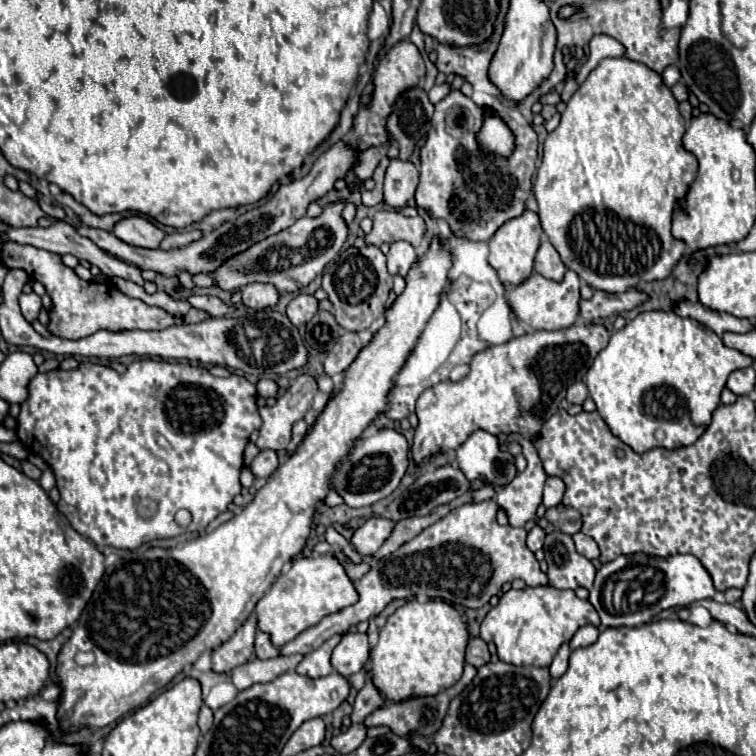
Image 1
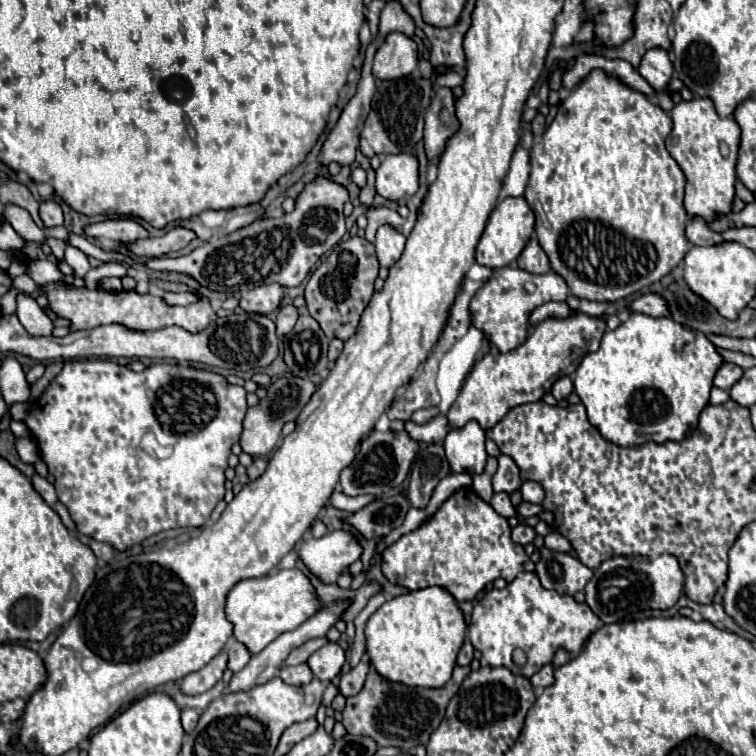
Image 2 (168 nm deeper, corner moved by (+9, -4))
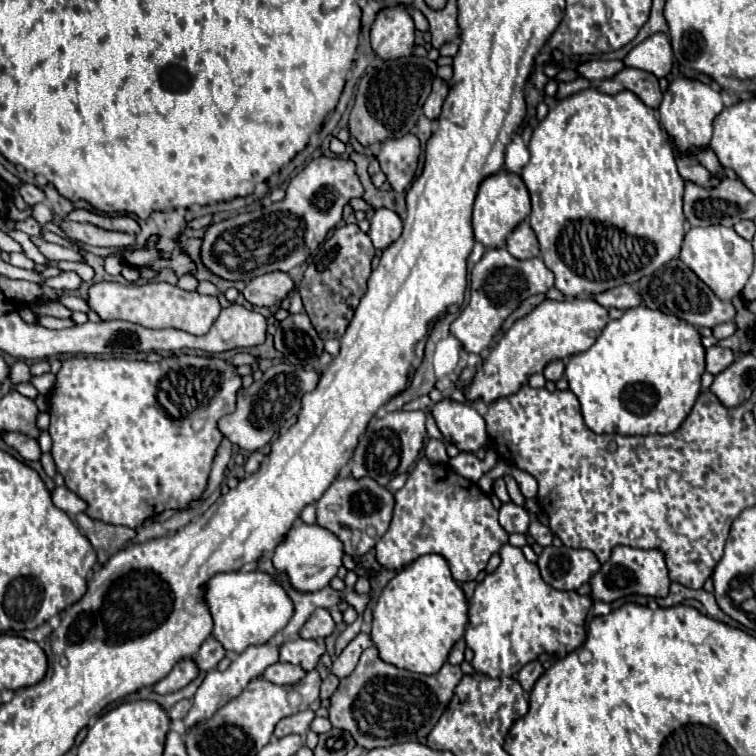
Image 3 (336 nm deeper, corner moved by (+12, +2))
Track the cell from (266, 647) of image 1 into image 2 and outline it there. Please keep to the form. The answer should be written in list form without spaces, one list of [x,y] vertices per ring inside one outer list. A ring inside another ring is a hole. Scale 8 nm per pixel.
[[[229,638],[229,642],[227,642],[227,652],[229,652],[229,664],[227,664],[227,668],[229,670],[233,670],[233,672],[239,672],[239,670],[243,670],[245,666],[247,666],[247,662],[251,660],[251,652],[247,650],[247,646],[243,646],[239,640],[235,640],[235,638]]]

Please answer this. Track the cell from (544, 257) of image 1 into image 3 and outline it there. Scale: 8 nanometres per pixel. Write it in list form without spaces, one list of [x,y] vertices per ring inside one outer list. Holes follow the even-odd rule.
[[[526,220],[520,222],[510,232],[510,236],[506,238],[506,250],[518,260],[540,256],[540,250],[538,250],[538,244],[536,244],[536,234],[532,232],[532,228]]]

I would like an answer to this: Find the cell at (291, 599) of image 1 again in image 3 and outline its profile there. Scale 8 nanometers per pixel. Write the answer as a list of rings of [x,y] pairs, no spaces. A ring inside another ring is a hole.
[[[255,562],[246,564],[238,571],[216,574],[204,584],[204,604],[214,622],[212,638],[216,638],[230,654],[240,654],[254,644],[266,644],[288,624],[294,612],[282,586],[256,567]]]

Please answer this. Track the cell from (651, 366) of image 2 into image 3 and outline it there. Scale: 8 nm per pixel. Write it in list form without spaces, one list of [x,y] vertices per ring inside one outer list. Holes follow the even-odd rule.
[[[646,306],[628,308],[622,318],[610,320],[602,334],[596,338],[592,348],[574,354],[566,360],[564,376],[570,390],[580,400],[584,422],[596,434],[618,432],[618,434],[670,434],[678,430],[684,418],[690,414],[698,394],[700,376],[704,372],[704,346],[700,334],[694,326],[684,324],[684,320],[664,314],[660,310],[650,310]]]

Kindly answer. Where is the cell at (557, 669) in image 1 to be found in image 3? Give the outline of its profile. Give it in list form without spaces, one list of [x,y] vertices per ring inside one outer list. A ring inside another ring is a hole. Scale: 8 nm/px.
[[[528,662],[528,664],[520,670],[518,682],[520,682],[520,686],[524,688],[524,692],[530,692],[530,690],[532,690],[534,682],[542,676],[542,672],[544,672],[544,668],[542,668],[540,662]]]

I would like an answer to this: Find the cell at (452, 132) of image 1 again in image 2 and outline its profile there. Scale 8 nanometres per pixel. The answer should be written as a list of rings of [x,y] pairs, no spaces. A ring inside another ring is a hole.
[[[437,88],[431,106],[425,114],[425,154],[429,164],[437,164],[447,140],[459,130],[459,120],[455,116],[455,100],[449,88]]]

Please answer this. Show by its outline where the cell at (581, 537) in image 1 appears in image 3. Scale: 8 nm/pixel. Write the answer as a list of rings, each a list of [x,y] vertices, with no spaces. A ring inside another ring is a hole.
[[[532,518],[530,528],[528,528],[528,534],[530,534],[540,546],[550,546],[550,544],[552,544],[552,538],[554,538],[554,534],[550,532],[550,528],[544,526],[544,524],[540,524],[536,518]]]

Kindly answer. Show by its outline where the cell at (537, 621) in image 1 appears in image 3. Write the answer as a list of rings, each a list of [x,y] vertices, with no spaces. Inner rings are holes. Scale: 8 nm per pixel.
[[[504,544],[500,558],[500,566],[478,582],[470,598],[470,622],[464,634],[466,646],[474,652],[474,670],[488,678],[516,676],[524,664],[540,654],[564,658],[580,648],[586,640],[586,618],[592,608],[590,596],[544,584],[538,566],[528,562],[520,548]]]

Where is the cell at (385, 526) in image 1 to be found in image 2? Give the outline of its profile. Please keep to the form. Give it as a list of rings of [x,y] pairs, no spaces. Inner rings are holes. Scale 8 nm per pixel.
[[[335,530],[323,538],[305,538],[299,556],[305,566],[323,582],[337,582],[343,568],[349,568],[363,554],[363,546],[349,530]]]

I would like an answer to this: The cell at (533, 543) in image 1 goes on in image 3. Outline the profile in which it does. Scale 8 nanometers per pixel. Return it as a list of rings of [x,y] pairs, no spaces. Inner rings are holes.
[[[504,502],[498,510],[498,520],[502,524],[502,528],[512,534],[512,532],[520,532],[520,534],[526,534],[528,532],[528,524],[530,524],[530,514],[522,508],[522,506],[516,506],[514,502]]]

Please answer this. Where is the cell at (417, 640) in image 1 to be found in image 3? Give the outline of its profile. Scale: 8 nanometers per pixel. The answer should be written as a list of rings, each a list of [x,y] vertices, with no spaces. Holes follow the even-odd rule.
[[[424,554],[386,584],[374,602],[372,640],[380,658],[398,668],[436,674],[448,658],[452,644],[464,634],[468,624],[468,602],[460,584],[452,578],[448,562],[440,554]]]

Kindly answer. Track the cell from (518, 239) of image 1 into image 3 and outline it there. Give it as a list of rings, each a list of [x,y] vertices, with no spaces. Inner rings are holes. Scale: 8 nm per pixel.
[[[500,170],[496,174],[486,176],[480,182],[476,200],[474,200],[474,238],[482,242],[486,248],[500,248],[506,244],[508,234],[530,214],[530,196],[524,188],[524,182],[518,174],[512,174],[508,170]]]

